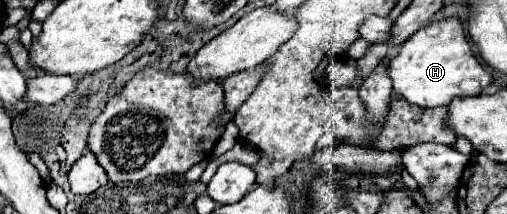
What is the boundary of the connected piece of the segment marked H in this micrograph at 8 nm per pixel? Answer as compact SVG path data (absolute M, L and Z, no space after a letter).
M457 17L433 21L415 31L401 45L401 51L389 61L387 69L393 81L393 93L407 99L407 103L419 107L449 105L455 97L479 95L479 91L491 85L489 73L471 53L463 23Z

